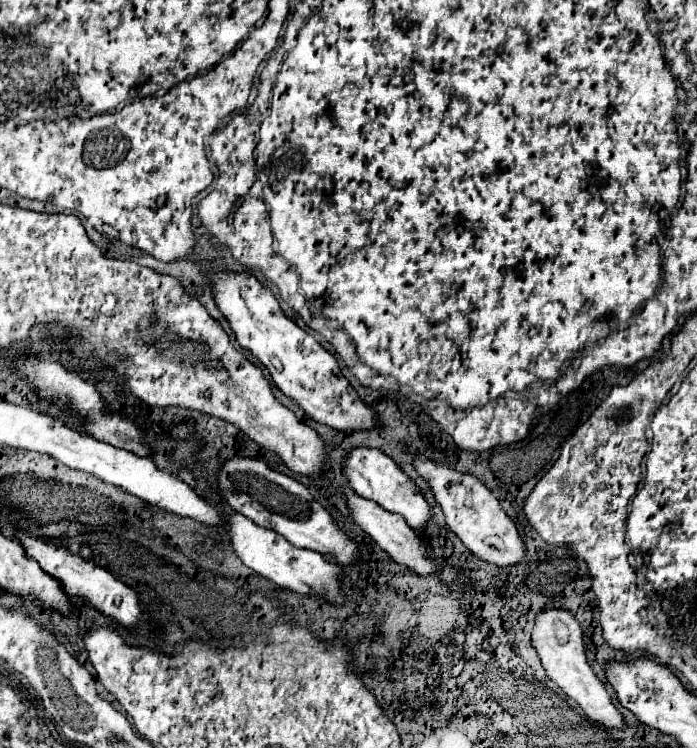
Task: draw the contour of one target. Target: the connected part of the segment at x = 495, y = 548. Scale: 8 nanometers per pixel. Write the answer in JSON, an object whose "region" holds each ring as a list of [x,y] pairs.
{"region":[[[424,457],[414,459],[414,465],[418,467],[418,473],[430,483],[430,489],[446,515],[448,527],[478,559],[496,567],[512,567],[526,555],[526,545],[516,531],[514,521],[504,513],[498,499],[484,487],[482,481],[478,481],[474,475],[464,475],[436,465]]]}

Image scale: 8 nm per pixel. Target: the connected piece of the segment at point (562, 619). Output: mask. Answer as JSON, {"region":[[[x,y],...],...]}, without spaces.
{"region":[[[550,609],[550,611],[542,611],[536,617],[536,625],[532,631],[532,643],[542,659],[542,665],[548,673],[548,677],[570,697],[574,699],[582,711],[586,713],[586,717],[606,729],[616,727],[620,731],[626,729],[626,721],[624,715],[616,709],[616,705],[612,703],[610,695],[606,693],[606,685],[594,675],[592,667],[586,661],[586,653],[584,653],[584,641],[582,641],[582,629],[578,625],[578,621],[562,609]]]}

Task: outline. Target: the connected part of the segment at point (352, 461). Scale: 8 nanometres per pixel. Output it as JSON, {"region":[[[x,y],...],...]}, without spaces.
{"region":[[[352,449],[348,453],[348,459],[344,463],[344,475],[350,481],[350,487],[364,499],[376,501],[380,507],[384,507],[390,513],[400,513],[412,529],[424,529],[430,525],[432,509],[422,495],[420,487],[402,471],[400,465],[396,465],[388,455],[384,455],[380,449]]]}

